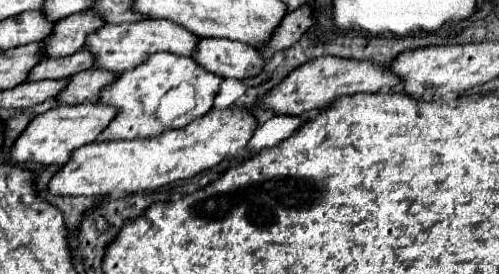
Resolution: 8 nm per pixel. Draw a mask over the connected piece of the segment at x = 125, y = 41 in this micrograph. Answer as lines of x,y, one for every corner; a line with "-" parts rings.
142,20
132,24
106,24
98,32
90,34
86,40
86,48
92,50
96,56
96,68
110,70
114,74
122,74
124,70
134,70
148,58
148,54
156,52
172,52
178,56
192,56
196,52
196,42
200,36
192,34
190,30
184,30
184,26
168,22
168,20

